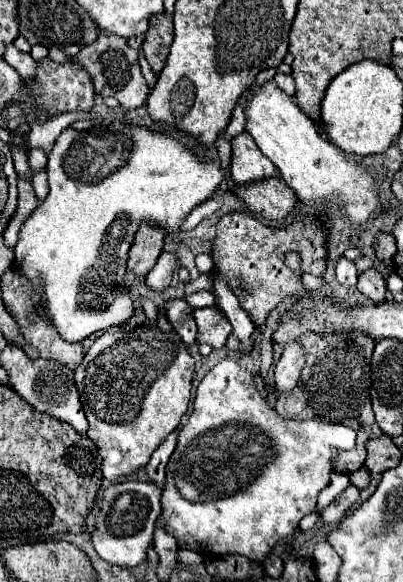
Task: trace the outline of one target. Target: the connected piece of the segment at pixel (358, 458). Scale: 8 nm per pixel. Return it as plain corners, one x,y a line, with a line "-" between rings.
305,334
301,338
307,364
301,372
301,380
289,394
277,394
275,410
291,420
319,418
321,422
343,424
357,430
357,446
349,452
335,450
333,468
343,474
359,470
365,462
365,442
379,438
383,432
375,422
371,410
371,356
375,342
365,334
341,334
341,338
317,338
317,334

